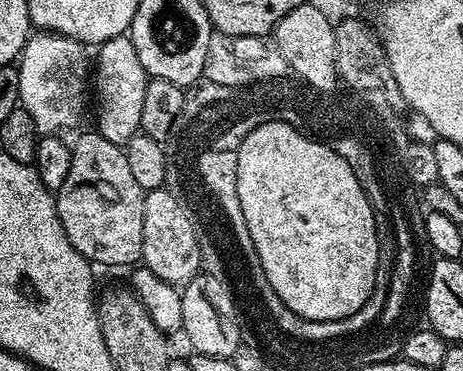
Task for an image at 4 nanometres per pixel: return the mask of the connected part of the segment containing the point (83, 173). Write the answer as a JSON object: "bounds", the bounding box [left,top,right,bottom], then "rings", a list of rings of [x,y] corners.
{"bounds":[55,132,145,267],"rings":[[[92,132],[73,142],[71,155],[73,164],[69,164],[69,176],[65,176],[65,184],[61,184],[55,199],[69,244],[92,264],[134,267],[143,256],[145,191],[133,180],[126,149]]]}

